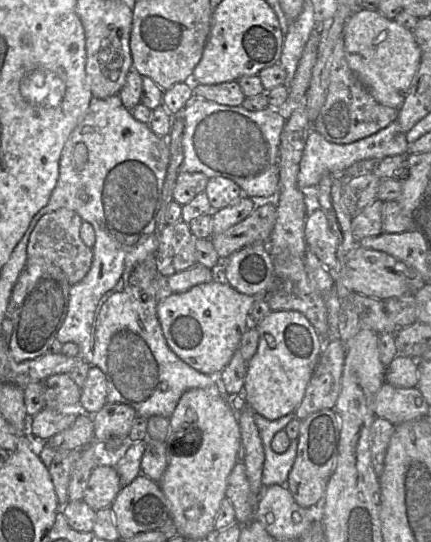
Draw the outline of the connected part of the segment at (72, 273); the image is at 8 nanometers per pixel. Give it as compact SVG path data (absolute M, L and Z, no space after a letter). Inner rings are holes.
M59 208L44 214L32 230L27 244L27 258L44 258L59 267L66 275L70 285L80 282L88 273L93 250L81 239L80 227L83 220L74 210Z

